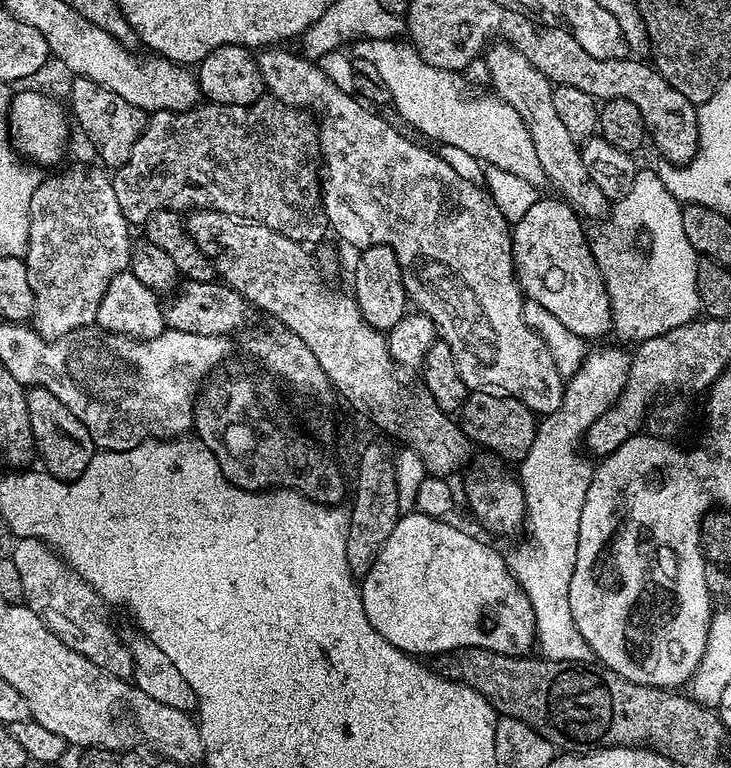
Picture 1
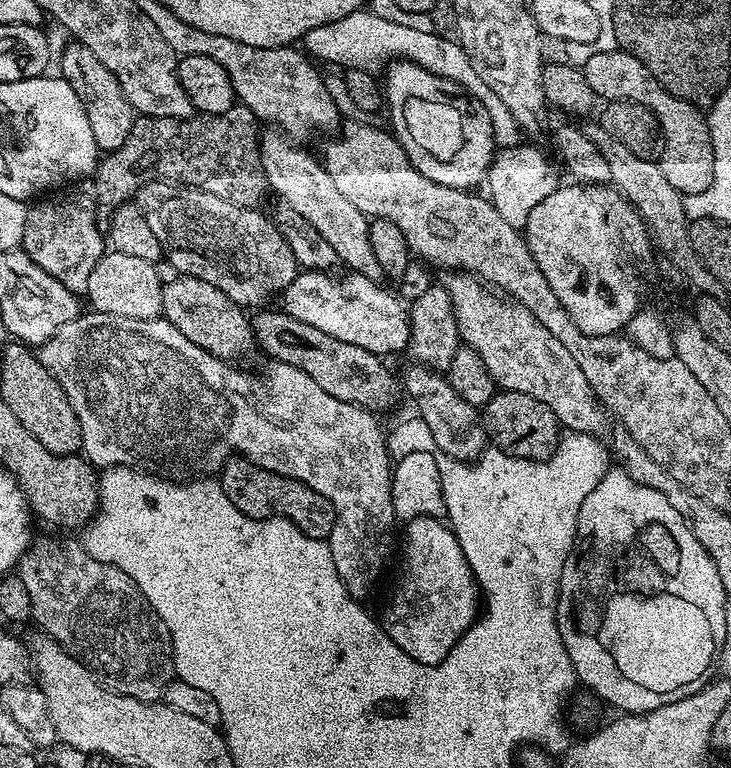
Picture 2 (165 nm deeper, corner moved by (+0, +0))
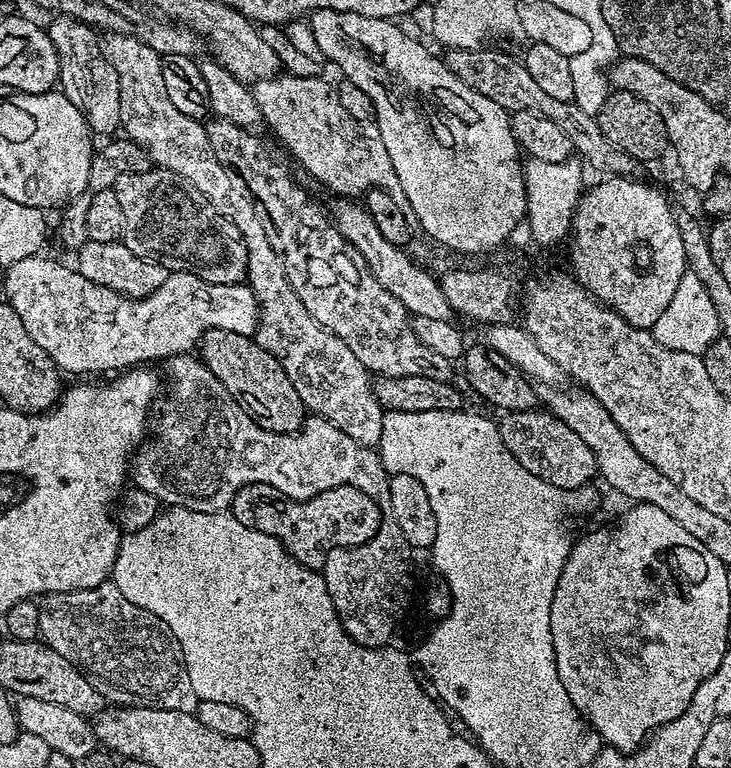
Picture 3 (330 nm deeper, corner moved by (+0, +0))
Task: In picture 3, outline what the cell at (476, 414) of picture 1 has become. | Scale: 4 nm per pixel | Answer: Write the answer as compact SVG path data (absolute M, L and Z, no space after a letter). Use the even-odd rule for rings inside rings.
M527 408L521 412L505 411L501 416L504 417L499 417L498 427L502 442L506 450L510 450L510 454L514 454L514 458L518 458L518 462L522 462L526 470L530 470L530 474L550 482L555 488L565 490L571 490L572 487L575 489L585 482L597 479L594 450L590 450L590 446L582 442L582 438L574 434L574 430L566 426L566 422L553 416L551 412Z

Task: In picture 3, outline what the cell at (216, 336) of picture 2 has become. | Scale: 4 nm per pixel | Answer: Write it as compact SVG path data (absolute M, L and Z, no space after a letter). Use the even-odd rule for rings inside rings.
M207 329L198 343L198 352L206 367L251 412L259 424L268 431L299 432L306 409L294 390L294 382L282 370L278 358L266 350L251 336L232 333L230 330Z

